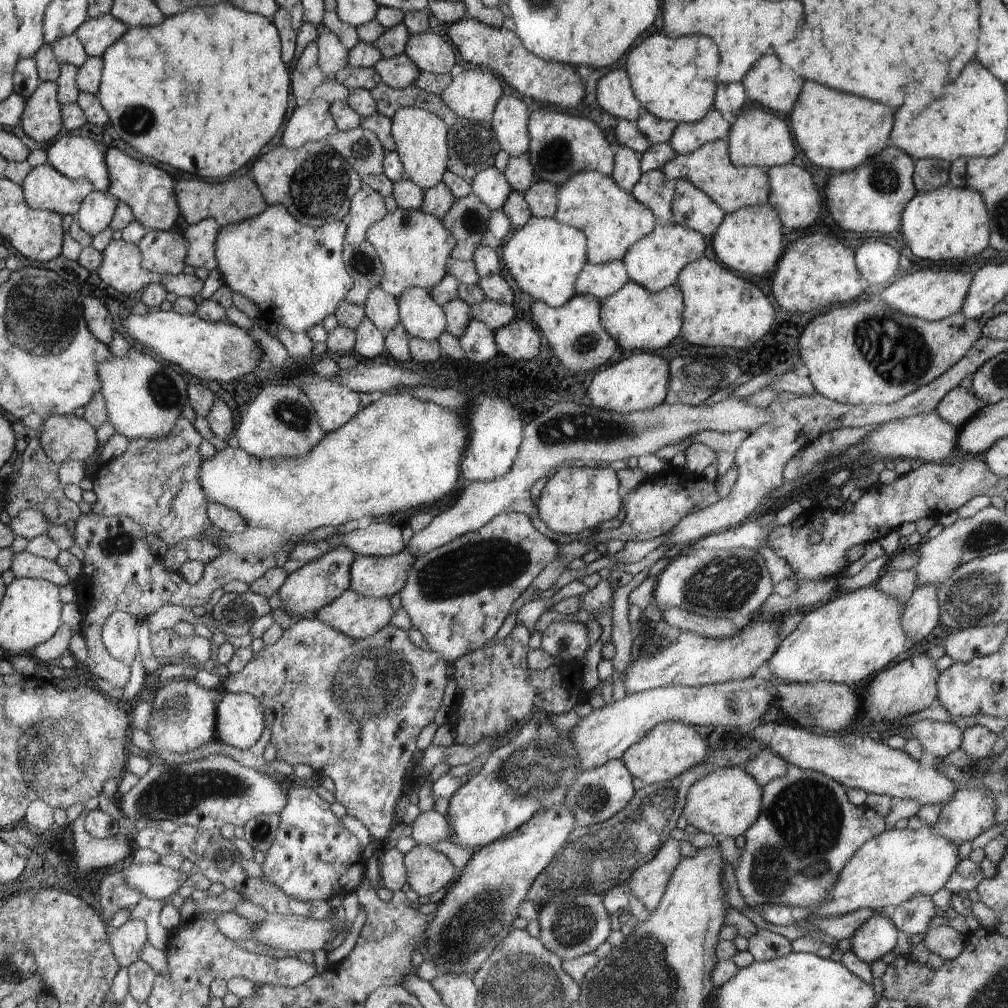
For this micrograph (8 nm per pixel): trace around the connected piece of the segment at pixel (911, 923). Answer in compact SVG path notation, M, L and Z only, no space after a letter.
M918 894L897 907L887 907L885 913L897 925L898 931L914 936L927 932L936 916L936 908L931 896Z

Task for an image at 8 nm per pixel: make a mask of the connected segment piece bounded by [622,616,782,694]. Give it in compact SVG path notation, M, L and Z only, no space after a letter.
M755 616L746 626L740 627L740 634L732 636L732 639L709 638L694 632L682 631L675 642L660 648L650 656L642 656L628 664L622 679L626 693L633 694L674 684L694 687L751 678L760 666L772 658L781 644L780 620L773 618L770 621L757 621L757 619Z

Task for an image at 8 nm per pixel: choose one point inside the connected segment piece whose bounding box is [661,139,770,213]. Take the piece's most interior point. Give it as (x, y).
(709, 168)

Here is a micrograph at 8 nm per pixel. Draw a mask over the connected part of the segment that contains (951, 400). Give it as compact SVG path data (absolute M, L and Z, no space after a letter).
M956 385L940 400L935 410L946 422L960 429L973 414L984 406L970 389Z

